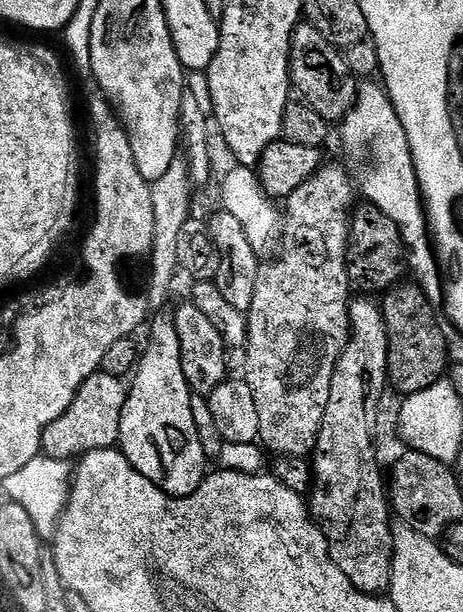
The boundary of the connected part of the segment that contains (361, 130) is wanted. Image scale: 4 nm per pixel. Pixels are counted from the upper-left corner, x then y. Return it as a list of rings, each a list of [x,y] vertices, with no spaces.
[[[365,82],[358,87],[353,107],[345,113],[344,120],[340,121],[341,148],[349,159],[347,168],[360,195],[362,192],[364,199],[374,204],[396,226],[407,253],[408,271],[417,275],[416,283],[423,290],[430,306],[437,310],[443,304],[443,276],[431,243],[421,183],[417,180],[413,155],[399,114],[393,108],[385,88],[380,83],[373,83],[377,82]]]

